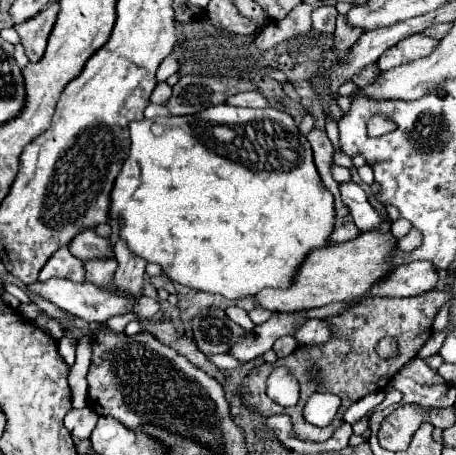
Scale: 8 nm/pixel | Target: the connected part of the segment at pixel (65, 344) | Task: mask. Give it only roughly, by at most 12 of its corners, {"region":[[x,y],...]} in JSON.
{"region":[[70,337],[58,341],[60,355],[68,369],[74,365],[76,341]]}

